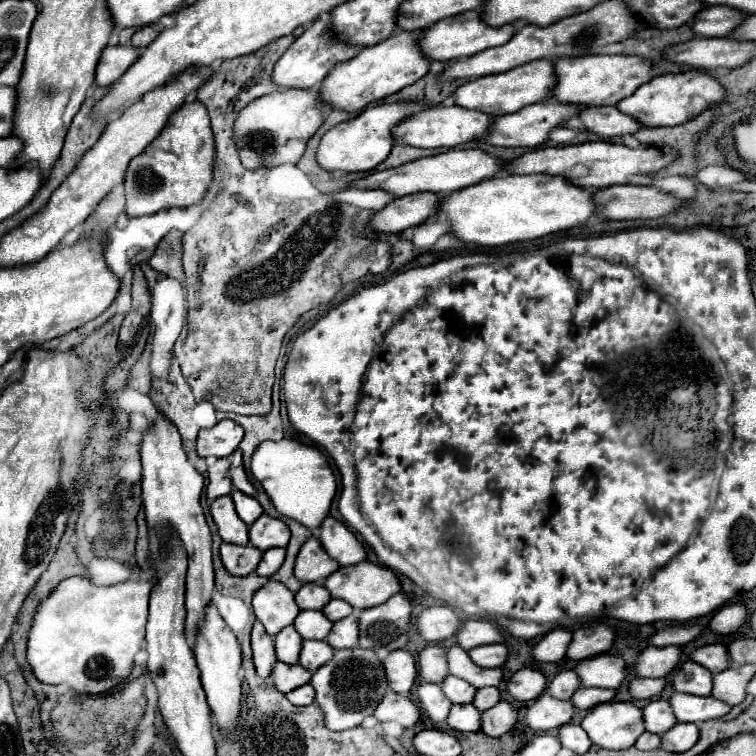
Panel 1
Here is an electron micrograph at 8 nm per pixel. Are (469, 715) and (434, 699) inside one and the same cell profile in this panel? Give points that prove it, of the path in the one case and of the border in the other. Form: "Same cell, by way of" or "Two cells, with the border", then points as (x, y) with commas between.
Two cells, with the border (446, 724), (448, 720), (449, 710), (452, 710), (453, 704)

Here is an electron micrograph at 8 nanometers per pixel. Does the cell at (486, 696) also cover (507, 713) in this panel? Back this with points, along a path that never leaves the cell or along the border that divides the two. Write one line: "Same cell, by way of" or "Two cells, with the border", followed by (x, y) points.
Two cells, with the border (481, 712), (484, 712), (488, 709), (492, 709), (492, 707), (500, 703), (501, 700)

